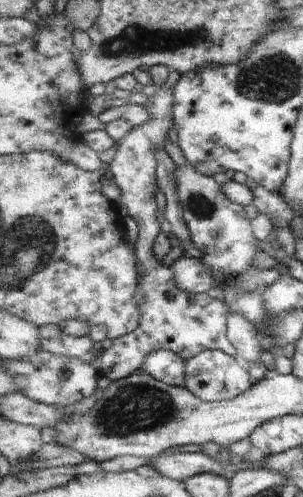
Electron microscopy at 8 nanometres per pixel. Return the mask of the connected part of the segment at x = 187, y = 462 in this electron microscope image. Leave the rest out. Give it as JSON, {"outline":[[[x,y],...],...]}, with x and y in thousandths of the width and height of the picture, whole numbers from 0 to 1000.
{"outline":[[[663,909],[528,913],[525,924],[498,928],[495,936],[518,940],[525,952],[538,952],[541,960],[591,968],[611,968],[630,958],[683,950],[743,958],[749,964],[766,958],[746,948],[743,938],[673,918]]]}

